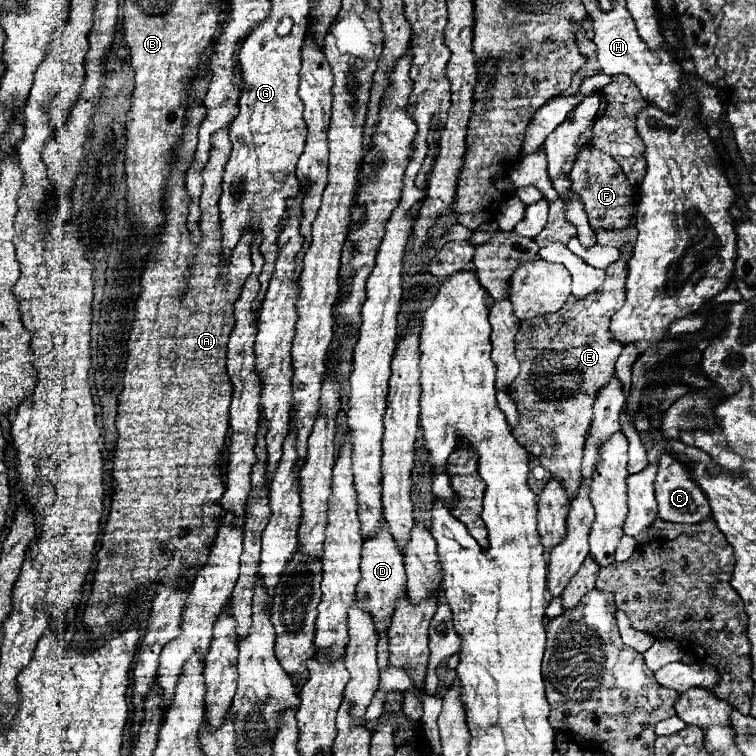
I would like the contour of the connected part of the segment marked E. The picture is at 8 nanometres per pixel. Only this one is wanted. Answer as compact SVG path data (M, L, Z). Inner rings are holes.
M625 247L621 249L623 259L613 263L607 269L607 279L605 285L601 285L601 289L597 289L597 293L591 293L585 299L577 299L577 297L569 297L569 301L563 305L563 309L559 309L557 313L545 315L545 317L535 317L529 321L521 323L521 329L541 329L539 335L535 337L535 341L527 339L527 335L523 331L517 333L515 339L515 353L517 359L521 363L521 373L517 375L517 379L509 385L509 393L517 403L517 411L519 411L519 423L511 429L513 437L533 455L539 459L539 463L551 471L553 475L561 477L561 483L565 485L565 489L569 489L569 499L573 497L573 493L577 491L577 485L581 481L579 477L579 469L581 469L581 453L583 453L583 443L585 443L585 429L589 427L591 421L591 409L593 409L593 397L597 393L597 389L601 385L605 385L605 381L613 375L615 371L615 361L623 349L621 341L615 341L611 337L611 317L615 311L621 309L623 301L625 301L625 277L627 277L627 261L633 253L633 247ZM581 383L591 383L591 391L581 391Z

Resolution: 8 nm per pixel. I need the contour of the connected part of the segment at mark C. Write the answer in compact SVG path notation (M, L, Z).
M669 453L659 457L659 471L655 479L655 495L659 503L659 519L671 523L701 523L711 517L711 505L701 487L689 477L687 469L675 461Z

